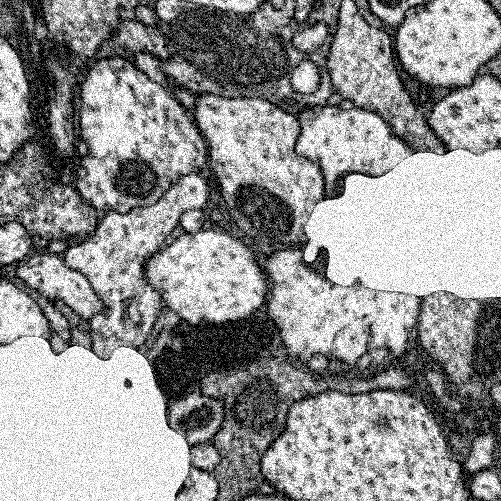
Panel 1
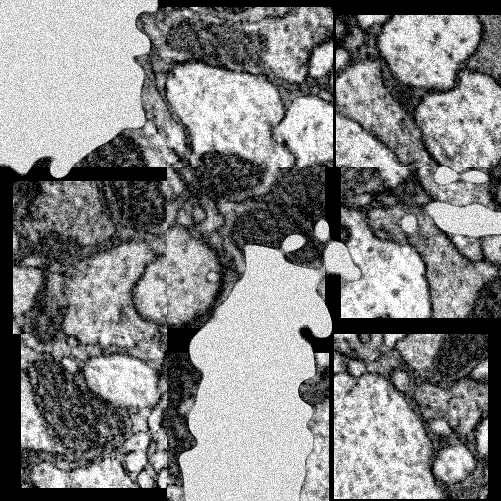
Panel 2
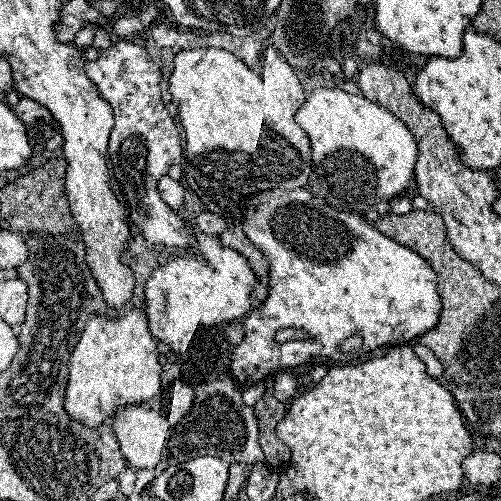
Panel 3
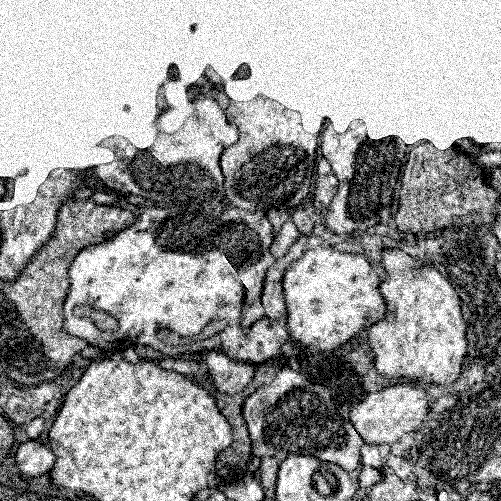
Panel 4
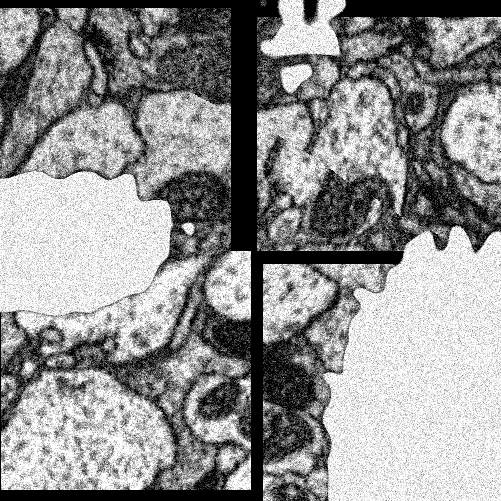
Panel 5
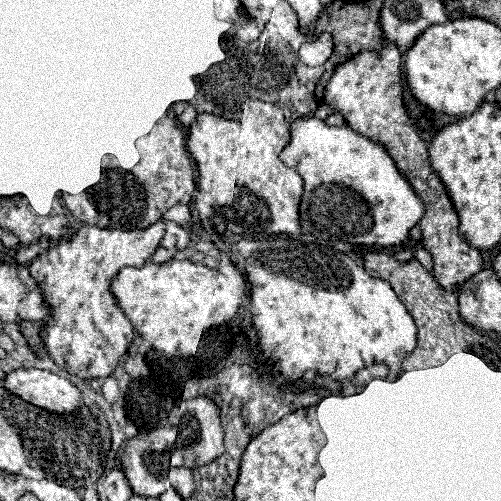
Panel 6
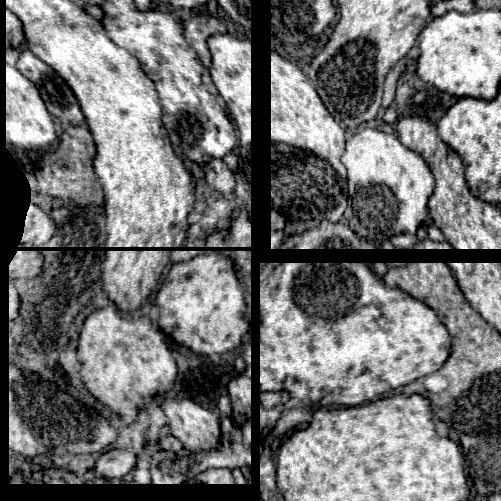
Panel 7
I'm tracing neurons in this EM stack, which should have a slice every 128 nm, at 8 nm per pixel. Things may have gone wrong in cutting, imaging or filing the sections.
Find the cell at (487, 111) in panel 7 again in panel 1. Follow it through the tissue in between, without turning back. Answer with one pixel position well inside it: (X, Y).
(480, 124)

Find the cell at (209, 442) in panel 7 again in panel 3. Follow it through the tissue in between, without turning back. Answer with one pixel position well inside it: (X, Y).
(148, 439)

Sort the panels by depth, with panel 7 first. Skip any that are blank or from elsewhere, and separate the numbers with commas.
7, 3, 4, 2, 5, 6, 1

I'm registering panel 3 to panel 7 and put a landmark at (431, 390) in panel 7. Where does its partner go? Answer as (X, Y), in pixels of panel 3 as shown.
(418, 338)

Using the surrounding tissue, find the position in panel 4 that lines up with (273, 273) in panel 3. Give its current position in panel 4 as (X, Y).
(264, 291)

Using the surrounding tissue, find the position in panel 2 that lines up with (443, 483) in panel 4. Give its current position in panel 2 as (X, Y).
(86, 456)

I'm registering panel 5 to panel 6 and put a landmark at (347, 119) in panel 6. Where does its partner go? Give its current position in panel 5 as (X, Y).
(78, 97)

